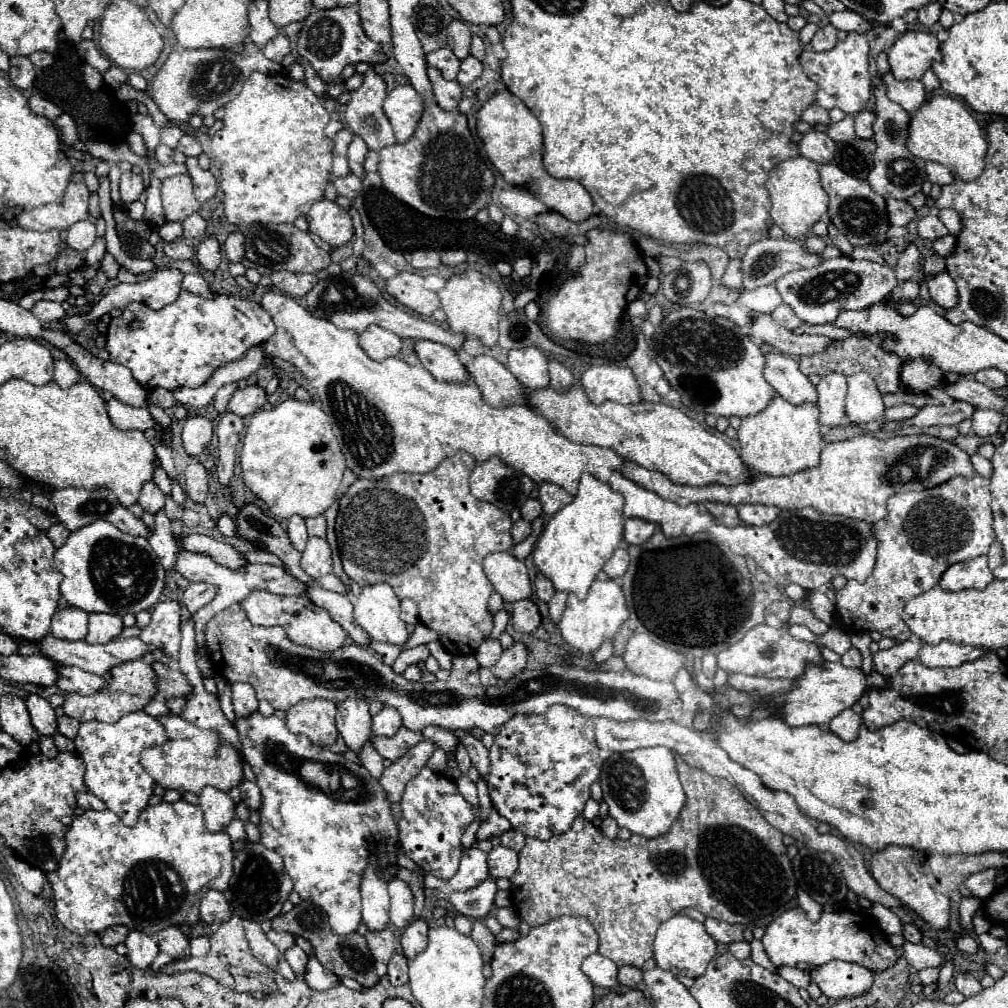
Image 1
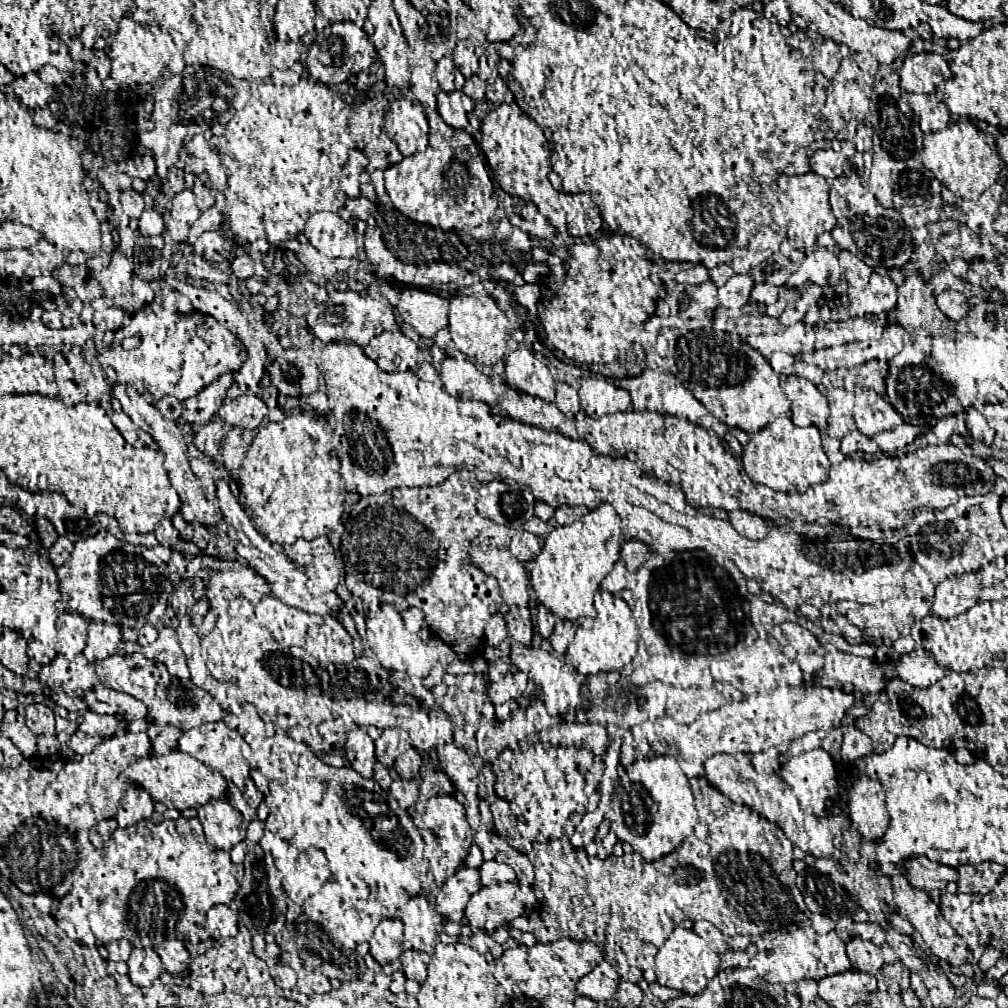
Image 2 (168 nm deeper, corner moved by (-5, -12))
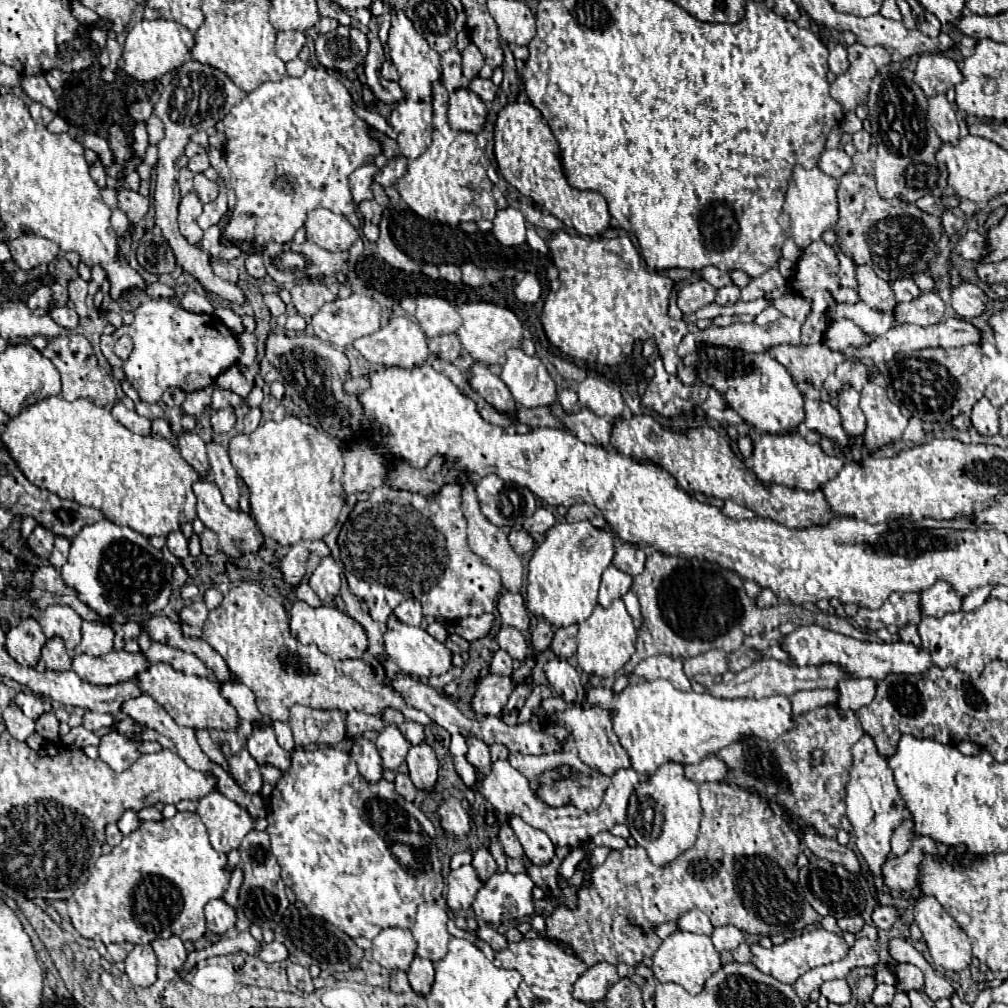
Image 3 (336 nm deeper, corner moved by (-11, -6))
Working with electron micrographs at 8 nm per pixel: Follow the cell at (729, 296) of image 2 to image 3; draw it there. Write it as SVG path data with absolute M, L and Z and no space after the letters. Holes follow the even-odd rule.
M729 285L729 287L723 287L717 291L717 297L715 297L715 303L719 305L733 305L737 299L739 299L739 287L737 285Z

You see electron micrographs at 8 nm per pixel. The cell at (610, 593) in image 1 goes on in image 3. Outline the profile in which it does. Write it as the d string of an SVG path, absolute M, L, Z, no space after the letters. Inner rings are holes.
M621 599L613 601L609 609L603 609L601 605L597 605L595 611L591 613L591 617L579 625L577 663L589 675L615 677L615 673L635 653L635 641L637 641L637 629L635 629L635 625L625 609L625 603Z

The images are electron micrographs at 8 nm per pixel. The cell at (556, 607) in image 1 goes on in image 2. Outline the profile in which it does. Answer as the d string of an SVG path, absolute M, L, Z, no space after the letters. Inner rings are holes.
M557 621L549 641L551 641L551 647L557 651L557 653L563 653L567 643L571 641L573 637L573 623L571 621Z

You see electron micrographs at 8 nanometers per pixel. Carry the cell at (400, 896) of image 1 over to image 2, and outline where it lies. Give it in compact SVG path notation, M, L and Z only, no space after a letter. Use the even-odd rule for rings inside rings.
M417 895L405 901L405 909L401 909L403 921L403 941L411 949L423 949L431 953L431 947L439 941L435 915L435 905L425 897Z

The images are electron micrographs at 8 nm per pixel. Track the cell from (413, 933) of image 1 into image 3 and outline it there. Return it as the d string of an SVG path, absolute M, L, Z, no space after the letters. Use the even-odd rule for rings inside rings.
M415 957L409 969L409 985L417 995L427 995L433 985L433 975L435 975L433 963L429 959Z

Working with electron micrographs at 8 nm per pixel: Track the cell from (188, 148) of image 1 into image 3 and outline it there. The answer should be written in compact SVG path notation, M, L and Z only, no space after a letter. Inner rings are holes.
M195 155L195 157L189 159L189 169L191 169L193 173L203 173L207 167L209 167L207 155Z

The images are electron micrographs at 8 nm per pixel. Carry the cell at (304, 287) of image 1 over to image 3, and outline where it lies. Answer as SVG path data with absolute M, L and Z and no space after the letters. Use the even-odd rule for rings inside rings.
M311 279L299 281L291 289L291 297L293 297L295 309L305 319L311 319L319 311L319 307L323 307L323 303L335 301L335 295L323 283L317 283Z

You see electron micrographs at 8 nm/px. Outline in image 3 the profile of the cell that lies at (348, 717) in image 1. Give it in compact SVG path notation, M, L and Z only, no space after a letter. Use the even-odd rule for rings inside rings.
M357 739L349 751L349 755L355 759L355 763L359 765L361 775L369 781L369 783L379 783L381 779L381 757L377 753L375 743L367 741L367 739Z

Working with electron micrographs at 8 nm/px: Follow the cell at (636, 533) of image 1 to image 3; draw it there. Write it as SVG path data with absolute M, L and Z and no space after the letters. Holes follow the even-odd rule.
M617 543L615 547L615 557L613 557L613 565L619 567L619 571L627 571L627 575L635 577L643 571L645 567L645 551L641 545L633 545L633 543Z

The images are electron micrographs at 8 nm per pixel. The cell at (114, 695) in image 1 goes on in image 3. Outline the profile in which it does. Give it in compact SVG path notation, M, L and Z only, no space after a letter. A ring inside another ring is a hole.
M85 711L83 715L83 727L97 731L101 727L111 727L113 725L113 717L105 715L105 713L95 713L95 711Z

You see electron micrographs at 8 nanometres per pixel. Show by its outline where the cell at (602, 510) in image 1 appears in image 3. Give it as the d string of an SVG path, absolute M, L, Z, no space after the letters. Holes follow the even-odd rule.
M589 521L579 523L559 523L547 531L545 541L535 549L527 567L527 609L535 617L543 617L553 627L567 627L573 623L583 623L597 605L597 591L601 573L611 565L615 555L615 537L607 529L595 529Z

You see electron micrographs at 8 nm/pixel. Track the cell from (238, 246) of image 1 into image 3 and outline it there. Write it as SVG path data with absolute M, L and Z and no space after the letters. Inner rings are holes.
M249 255L247 261L245 261L245 267L247 267L247 273L251 277L255 277L255 279L267 277L267 271L265 271L265 265L263 265L261 255Z

